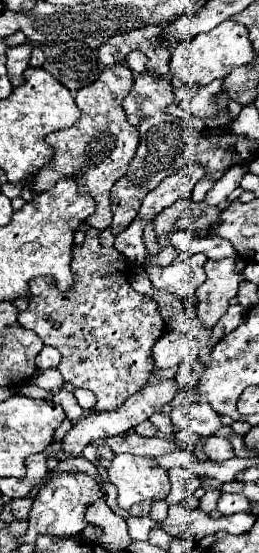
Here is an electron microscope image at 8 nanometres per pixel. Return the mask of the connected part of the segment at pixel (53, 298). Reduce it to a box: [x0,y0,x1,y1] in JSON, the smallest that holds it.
[18,228,164,412]

